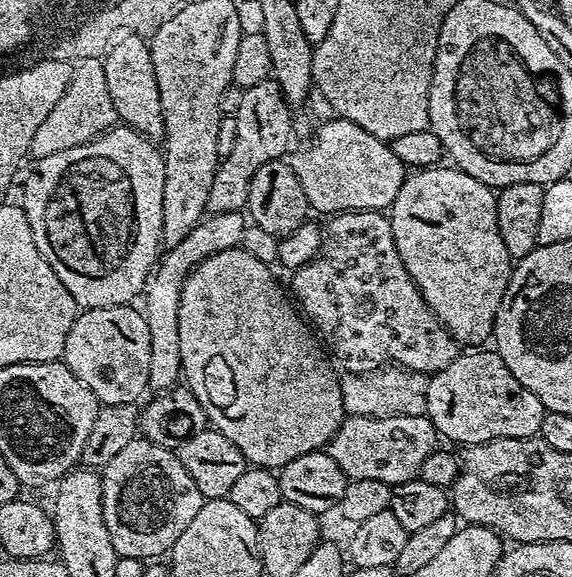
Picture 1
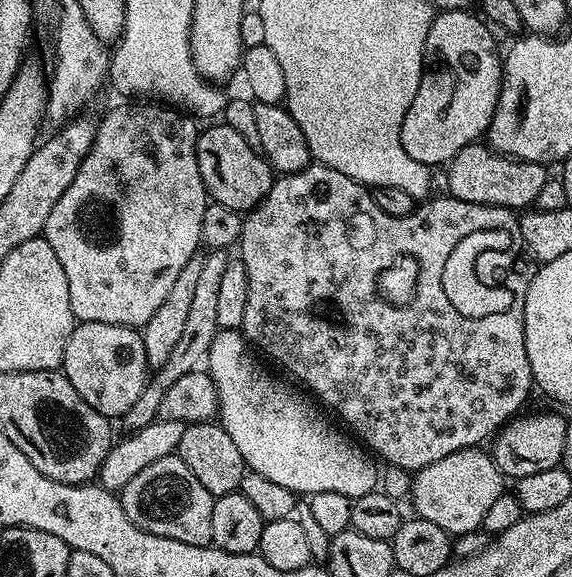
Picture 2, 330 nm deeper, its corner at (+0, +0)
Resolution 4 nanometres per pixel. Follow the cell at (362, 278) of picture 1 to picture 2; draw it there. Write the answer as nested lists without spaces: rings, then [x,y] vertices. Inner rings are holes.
[[[312,162],[307,168],[285,172],[273,179],[272,188],[263,200],[247,213],[238,241],[238,259],[246,266],[248,279],[242,325],[245,340],[261,353],[264,351],[270,359],[277,360],[289,372],[289,377],[297,376],[309,393],[316,392],[315,399],[321,405],[329,404],[349,424],[347,427],[381,461],[388,460],[384,462],[393,468],[419,470],[430,466],[430,462],[438,462],[438,458],[446,458],[446,454],[483,445],[488,435],[489,439],[499,432],[523,409],[520,407],[534,392],[530,358],[524,341],[524,307],[530,260],[526,255],[517,213],[511,208],[462,202],[450,194],[443,195],[437,200],[425,199],[421,208],[420,205],[413,207],[405,216],[391,216],[378,206],[375,195],[365,185],[330,166]]]

